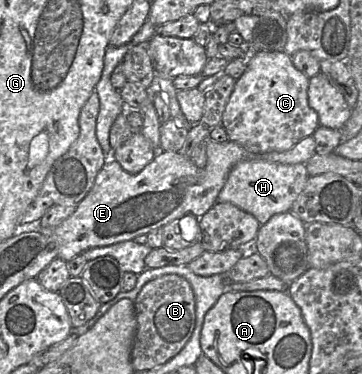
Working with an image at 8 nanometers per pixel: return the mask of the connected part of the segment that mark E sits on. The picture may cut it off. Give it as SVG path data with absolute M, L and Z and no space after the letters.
M210 136L209 139L204 168L197 167L191 157L181 152L163 150L159 150L152 162L137 174L125 171L116 160L105 163L92 189L77 205L75 212L60 225L54 228L39 226L38 231L54 238L58 245L58 258L68 262L91 248L147 235L184 215L202 217L217 203L231 169L240 161L261 158L281 164L306 164L317 153L313 136L306 137L290 150L264 154L251 154L233 141L218 143Z

